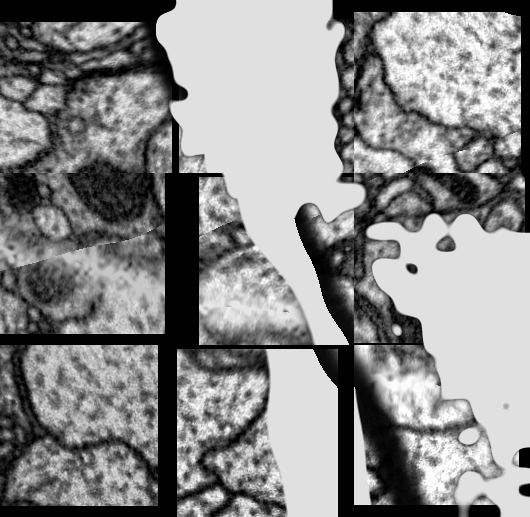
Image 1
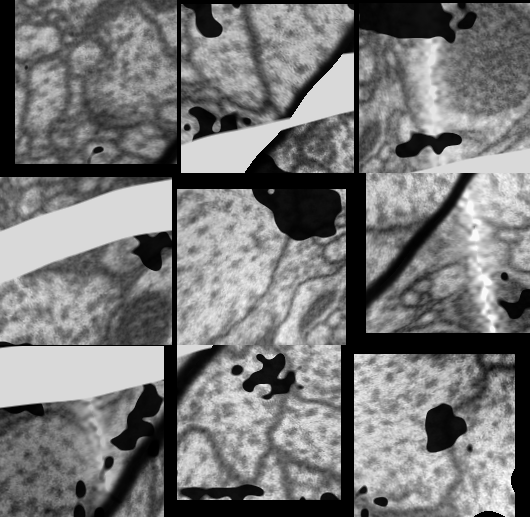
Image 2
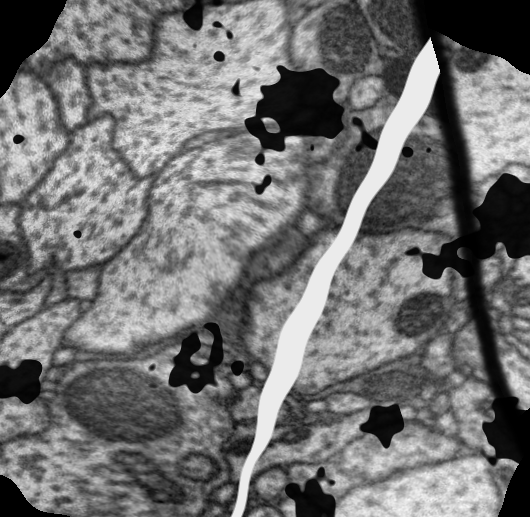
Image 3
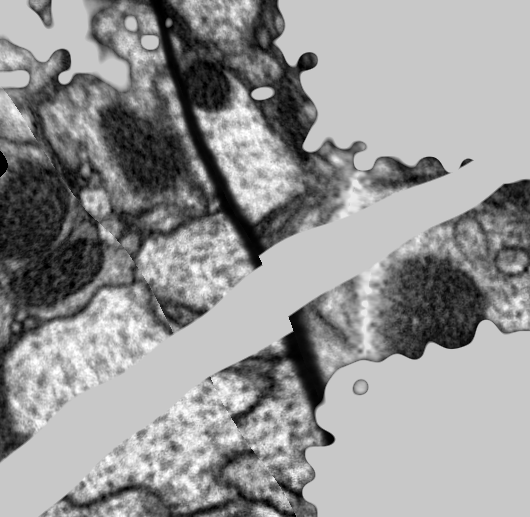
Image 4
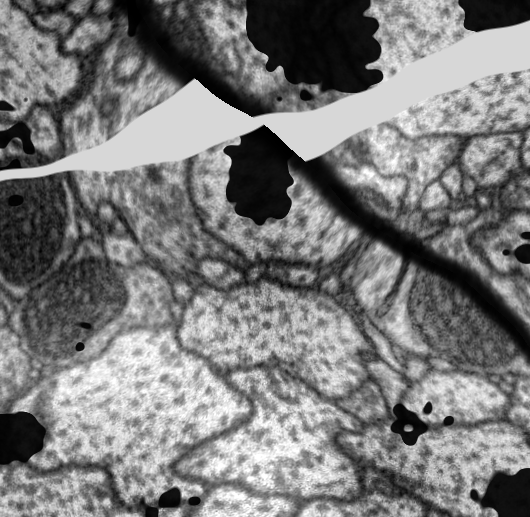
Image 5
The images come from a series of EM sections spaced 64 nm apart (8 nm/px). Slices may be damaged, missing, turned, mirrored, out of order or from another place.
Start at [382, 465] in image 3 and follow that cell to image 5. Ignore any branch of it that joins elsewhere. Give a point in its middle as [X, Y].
[427, 160]

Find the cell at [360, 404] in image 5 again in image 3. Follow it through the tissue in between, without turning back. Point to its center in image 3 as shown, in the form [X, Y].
[82, 285]

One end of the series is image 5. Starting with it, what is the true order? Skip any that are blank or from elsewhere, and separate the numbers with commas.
5, 2, 4, 1, 3

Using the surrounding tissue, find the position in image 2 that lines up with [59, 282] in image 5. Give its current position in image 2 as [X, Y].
[477, 327]

